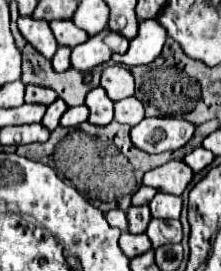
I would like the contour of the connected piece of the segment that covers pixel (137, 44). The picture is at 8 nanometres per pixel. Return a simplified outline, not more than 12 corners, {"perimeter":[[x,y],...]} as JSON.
{"perimeter":[[141,20],[125,54],[113,62],[149,64],[161,54],[165,30],[155,20]]}

